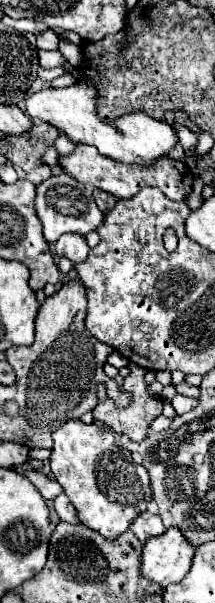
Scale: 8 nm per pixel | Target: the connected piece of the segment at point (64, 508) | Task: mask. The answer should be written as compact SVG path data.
M60 494L60 498L54 500L54 508L56 508L60 520L64 520L64 522L74 522L74 524L80 522L80 520L76 520L76 508L72 506L72 502L68 500L66 494Z

